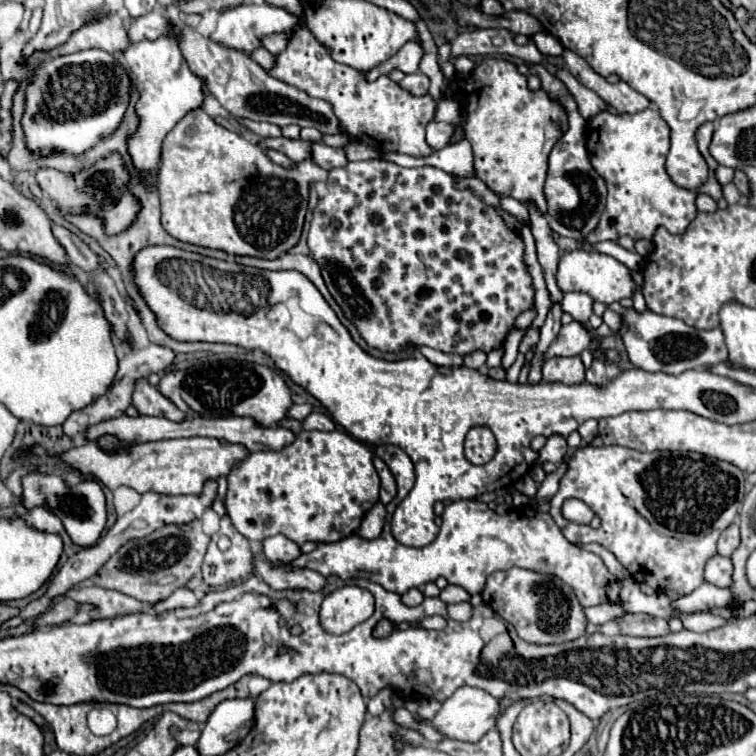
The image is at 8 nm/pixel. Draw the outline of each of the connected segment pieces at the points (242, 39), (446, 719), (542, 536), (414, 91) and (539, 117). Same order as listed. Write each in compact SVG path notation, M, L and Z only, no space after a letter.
M239 5L235 9L229 9L229 11L221 13L221 17L217 21L217 27L211 33L211 39L217 41L217 43L223 43L225 47L249 53L249 51L259 47L261 37L291 31L297 23L299 23L299 19L295 19L291 13L287 13L287 11L279 9L279 7L271 7L271 5Z
M459 687L445 703L443 707L439 709L439 713L433 717L431 725L441 731L445 737L449 739L459 739L459 741L479 741L489 729L495 727L497 723L497 717L501 713L501 707L499 707L499 699L495 699L493 695L489 695L487 691L479 689L479 687Z
M379 445L375 449L375 455L385 461L385 465L389 467L389 471L397 481L397 495L387 505L387 519L385 519L383 533L373 541L361 539L357 535L349 535L335 543L321 543L315 551L301 555L291 565L313 569L323 577L337 575L341 579L353 579L353 577L371 579L373 583L379 583L387 591L395 591L399 595L403 595L413 587L423 587L425 583L435 581L437 577L445 577L451 585L459 585L467 593L481 593L485 577L491 575L493 571L509 569L509 567L525 567L539 573L551 573L563 579L569 587L573 587L583 607L621 601L619 595L621 581L613 573L609 573L601 557L591 551L579 549L577 545L571 545L559 531L553 517L533 507L517 507L505 515L499 515L481 501L473 501L473 499L453 501L443 511L441 531L433 543L421 549L401 545L399 541L393 539L389 531L389 521L397 503L413 487L413 479L415 479L413 463L407 457L407 453L395 445Z
M413 73L413 75L405 75L405 79L399 83L405 91L409 91L415 97L423 97L429 91L429 77L425 77L423 73Z
M487 57L471 71L469 77L459 75L457 81L451 81L447 87L447 97L459 101L461 115L459 123L453 129L451 143L467 139L473 149L473 171L485 181L499 197L513 197L521 203L533 203L543 215L547 213L547 199L543 195L545 177L547 177L547 159L559 137L567 131L567 111L565 107L551 99L551 95L543 89L531 91L527 87L527 75L517 71L517 65L505 59Z

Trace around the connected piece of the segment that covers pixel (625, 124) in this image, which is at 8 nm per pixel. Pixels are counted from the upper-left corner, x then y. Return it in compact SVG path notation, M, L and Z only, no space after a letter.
M647 107L635 115L615 115L603 111L587 121L587 151L593 169L605 179L609 195L607 205L601 215L599 225L591 235L587 235L587 243L597 243L611 239L615 241L621 235L629 235L631 239L651 239L655 227L663 225L671 233L683 233L691 219L697 213L695 197L699 193L707 193L713 199L721 197L721 185L715 179L717 163L709 155L709 141L713 135L713 123L703 123L697 133L699 153L705 157L709 165L709 179L697 189L685 189L671 181L665 171L665 157L669 153L669 125L661 119L655 107Z

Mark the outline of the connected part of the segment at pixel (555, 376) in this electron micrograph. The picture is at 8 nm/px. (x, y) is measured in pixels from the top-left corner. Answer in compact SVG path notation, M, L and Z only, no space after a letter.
M555 357L543 365L543 381L557 381L563 385L577 385L585 381L585 367L581 357Z

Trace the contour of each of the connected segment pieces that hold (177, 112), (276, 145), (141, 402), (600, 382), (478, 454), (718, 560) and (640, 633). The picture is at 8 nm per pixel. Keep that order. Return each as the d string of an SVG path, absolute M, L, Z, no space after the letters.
M171 25L167 35L161 35L155 41L139 41L127 47L123 53L139 91L135 103L135 113L139 117L137 129L127 137L127 151L131 155L133 167L141 173L141 179L149 179L159 167L159 151L163 137L189 113L201 109L205 103L205 79L195 75L179 49L181 31L177 25Z
M277 137L277 139L263 139L259 143L263 149L271 147L275 151L285 153L293 163L311 159L311 141L305 139L287 139L287 137Z
M137 379L135 389L133 389L133 407L141 415L155 415L155 417L165 417L171 421L179 421L185 417L183 411L179 411L157 387L149 383L149 379Z
M595 359L593 365L587 369L587 383L595 385L595 387L603 387L607 385L607 373L605 373L605 363L601 359Z
M475 427L467 433L467 437L465 437L465 457L471 463L475 463L475 465L487 463L495 455L496 450L495 437L491 435L491 431L487 427Z
M713 555L705 567L705 581L717 587L731 587L733 585L733 563L729 557Z
M629 613L627 619L619 619L619 627L625 635L631 635L631 637L663 637L663 635L669 635L667 621L659 619L659 617L651 617L651 615Z

